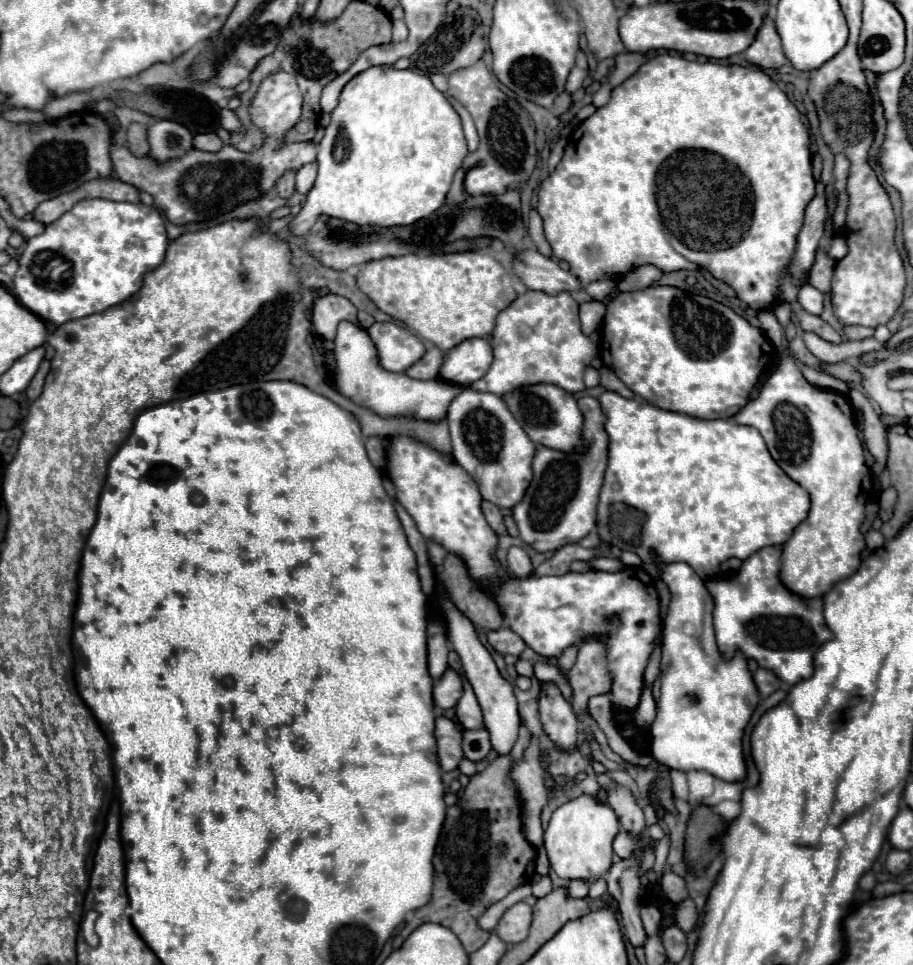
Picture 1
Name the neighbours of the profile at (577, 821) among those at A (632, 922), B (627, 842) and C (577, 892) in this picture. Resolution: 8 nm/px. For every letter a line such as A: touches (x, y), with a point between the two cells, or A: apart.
A: touches (609, 869)
B: touches (612, 844)
C: touches (580, 879)

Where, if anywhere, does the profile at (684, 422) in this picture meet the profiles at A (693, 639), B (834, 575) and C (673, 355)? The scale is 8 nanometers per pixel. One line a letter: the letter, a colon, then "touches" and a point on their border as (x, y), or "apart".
A: touches (682, 562)
B: touches (783, 472)
C: touches (680, 412)

